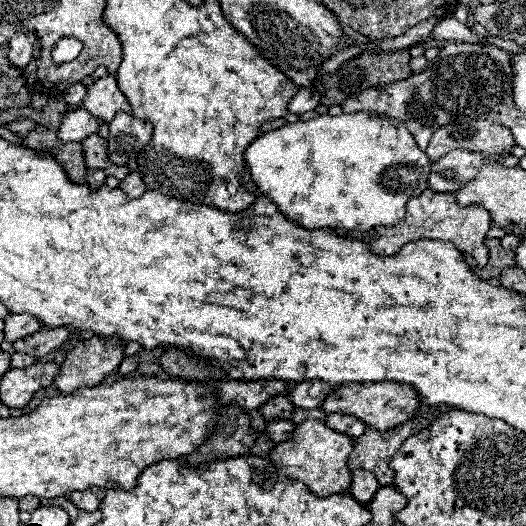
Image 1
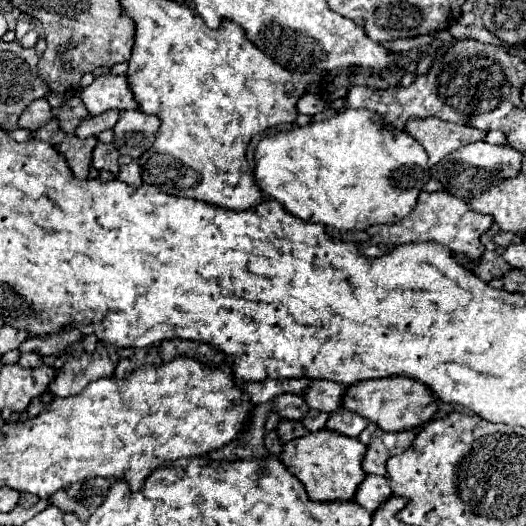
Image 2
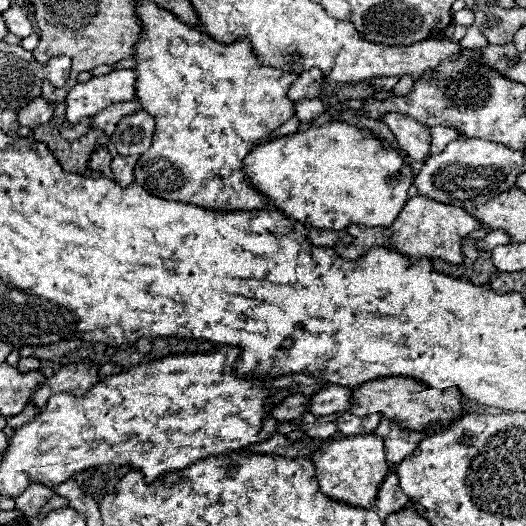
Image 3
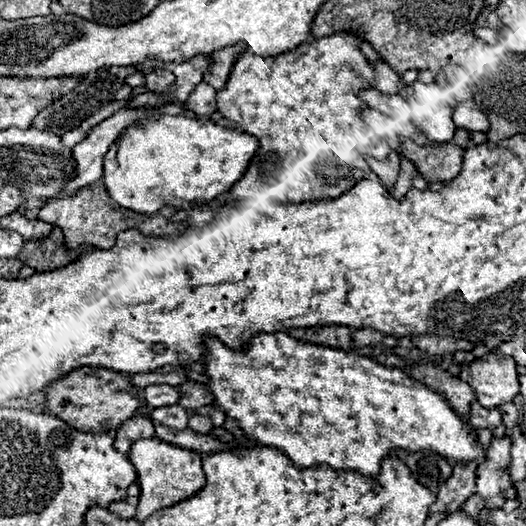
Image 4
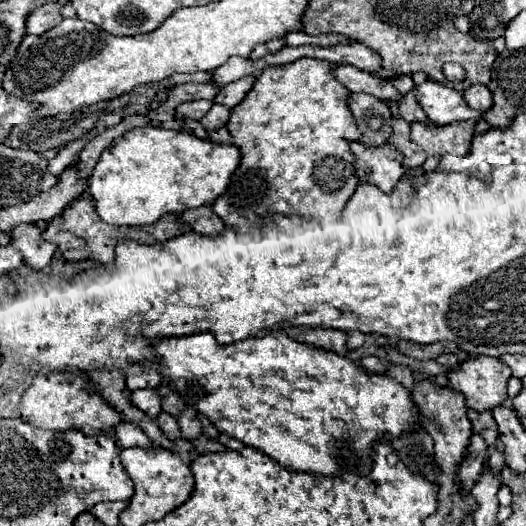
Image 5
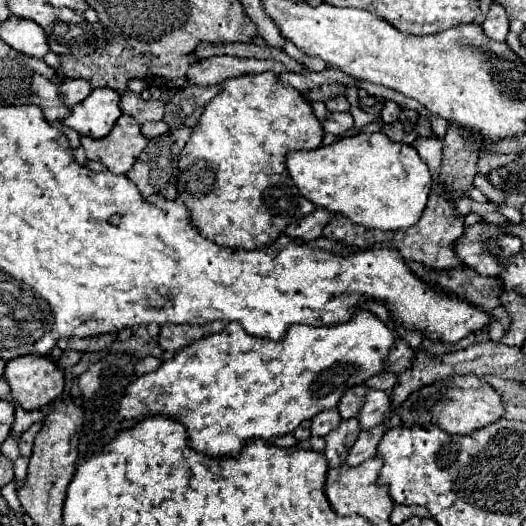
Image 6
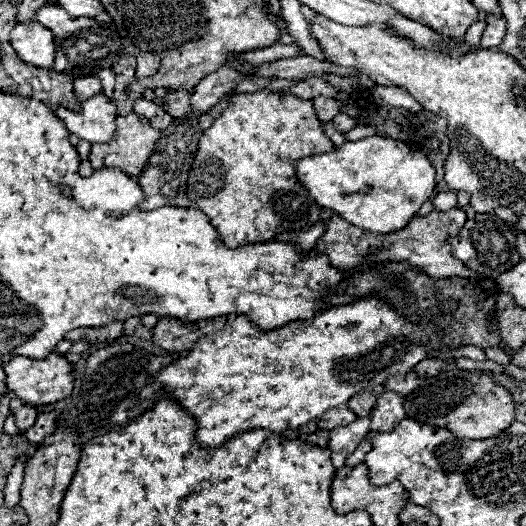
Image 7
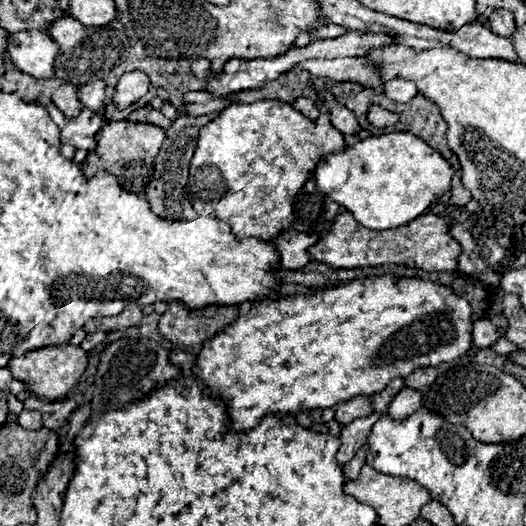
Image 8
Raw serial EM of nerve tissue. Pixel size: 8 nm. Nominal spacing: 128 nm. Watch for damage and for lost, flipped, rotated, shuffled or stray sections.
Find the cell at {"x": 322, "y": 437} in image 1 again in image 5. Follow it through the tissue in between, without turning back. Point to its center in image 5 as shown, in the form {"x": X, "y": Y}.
{"x": 161, "y": 481}

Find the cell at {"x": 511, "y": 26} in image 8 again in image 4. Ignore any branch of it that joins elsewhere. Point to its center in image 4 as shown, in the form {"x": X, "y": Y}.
{"x": 36, "y": 2}

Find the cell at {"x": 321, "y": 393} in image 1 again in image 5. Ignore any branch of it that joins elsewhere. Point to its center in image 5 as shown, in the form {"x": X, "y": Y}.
{"x": 145, "y": 399}

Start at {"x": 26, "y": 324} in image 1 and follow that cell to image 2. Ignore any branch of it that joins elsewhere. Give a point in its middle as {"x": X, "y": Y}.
{"x": 8, "y": 339}

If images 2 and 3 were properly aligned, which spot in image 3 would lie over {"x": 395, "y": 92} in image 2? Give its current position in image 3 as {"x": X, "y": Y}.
{"x": 384, "y": 95}

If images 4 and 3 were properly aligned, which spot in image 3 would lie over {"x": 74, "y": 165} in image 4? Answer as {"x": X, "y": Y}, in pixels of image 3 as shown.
{"x": 439, "y": 181}

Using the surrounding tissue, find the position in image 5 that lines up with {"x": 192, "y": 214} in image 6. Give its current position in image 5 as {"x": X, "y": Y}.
{"x": 327, "y": 215}

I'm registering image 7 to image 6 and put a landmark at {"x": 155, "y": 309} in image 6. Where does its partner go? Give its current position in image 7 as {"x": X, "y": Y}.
{"x": 155, "y": 309}

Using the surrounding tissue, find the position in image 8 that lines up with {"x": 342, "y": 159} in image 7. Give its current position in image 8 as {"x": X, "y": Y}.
{"x": 349, "y": 154}

